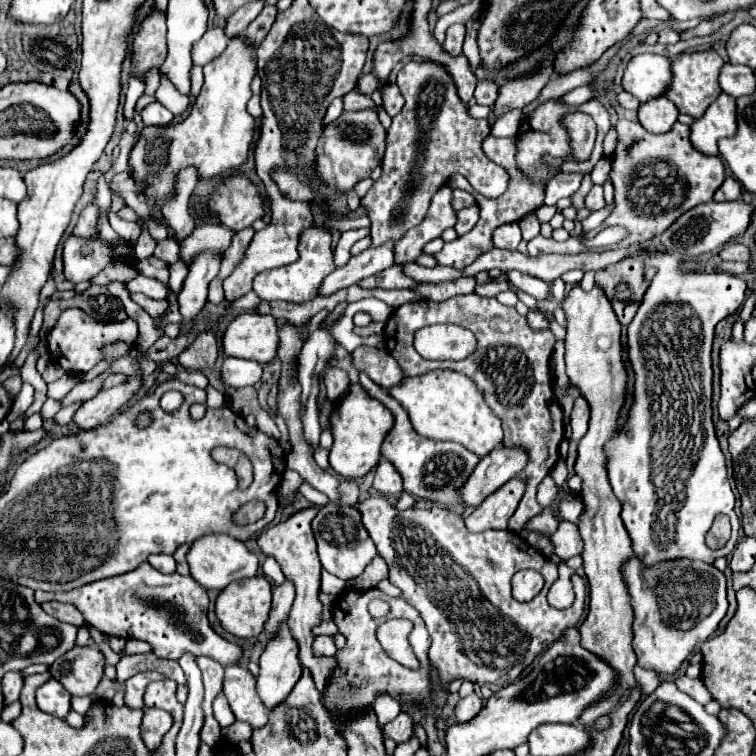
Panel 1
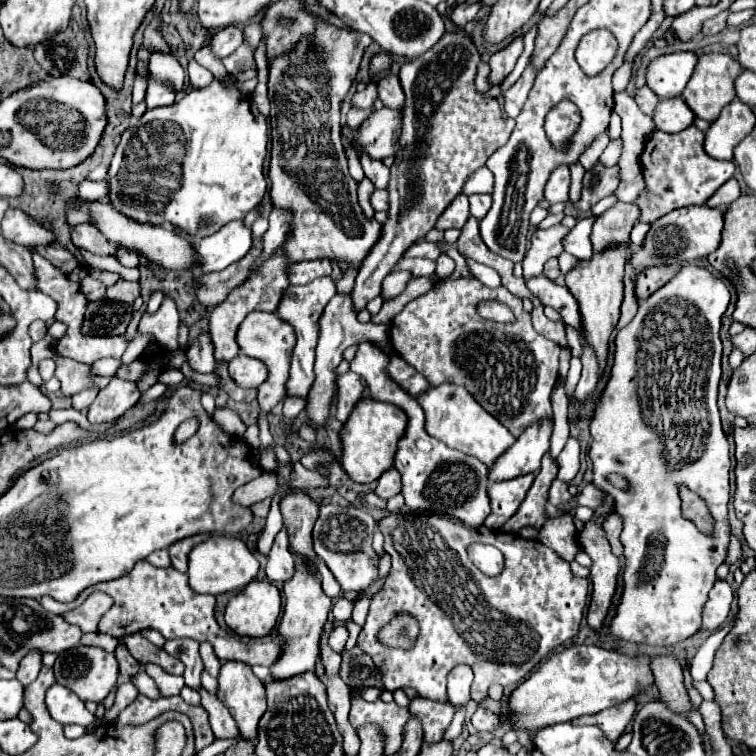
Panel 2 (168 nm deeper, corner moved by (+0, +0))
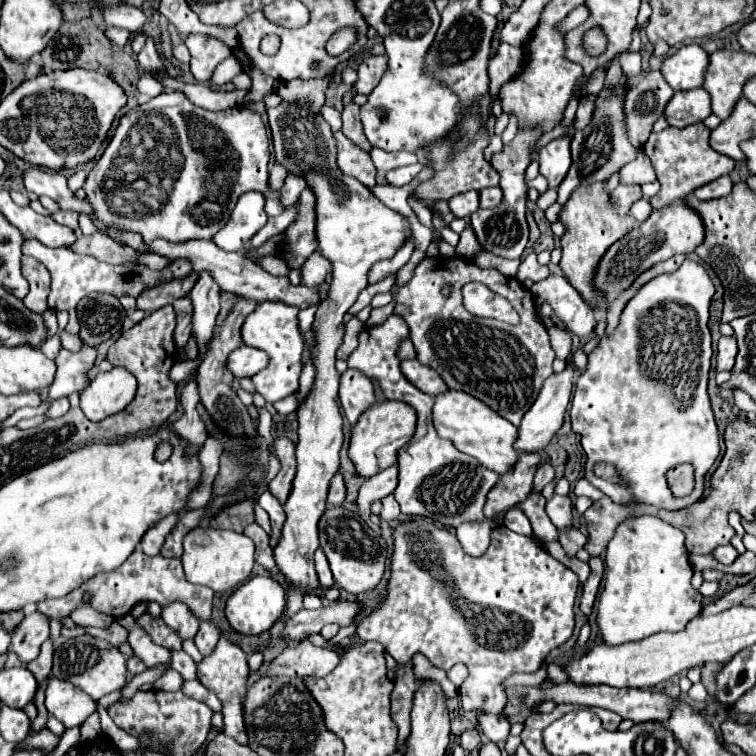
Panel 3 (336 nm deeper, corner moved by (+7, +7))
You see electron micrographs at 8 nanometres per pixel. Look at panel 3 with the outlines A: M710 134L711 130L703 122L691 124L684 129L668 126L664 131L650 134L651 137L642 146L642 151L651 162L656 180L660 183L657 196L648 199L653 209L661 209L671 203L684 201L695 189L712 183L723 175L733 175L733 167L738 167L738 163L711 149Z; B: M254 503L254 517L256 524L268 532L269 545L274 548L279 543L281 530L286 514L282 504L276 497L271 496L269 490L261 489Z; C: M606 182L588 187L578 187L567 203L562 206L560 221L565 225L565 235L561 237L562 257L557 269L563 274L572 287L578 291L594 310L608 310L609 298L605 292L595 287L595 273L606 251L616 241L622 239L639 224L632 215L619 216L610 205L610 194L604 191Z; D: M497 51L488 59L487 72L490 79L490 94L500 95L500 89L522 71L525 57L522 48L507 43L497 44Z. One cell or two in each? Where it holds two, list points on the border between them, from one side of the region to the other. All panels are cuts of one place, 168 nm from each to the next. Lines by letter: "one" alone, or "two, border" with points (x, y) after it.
A: one
B: two, border (256, 501), (268, 515), (269, 532)
C: one
D: one

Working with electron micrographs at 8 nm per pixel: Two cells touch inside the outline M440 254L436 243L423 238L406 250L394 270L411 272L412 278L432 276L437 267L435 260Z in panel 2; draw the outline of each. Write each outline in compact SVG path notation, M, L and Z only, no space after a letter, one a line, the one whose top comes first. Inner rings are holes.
M424 238L416 241L403 255L403 258L424 258L435 261L438 259L441 252L437 244Z
M403 258L394 266L395 271L411 272L412 278L432 276L436 270L435 261L424 258Z

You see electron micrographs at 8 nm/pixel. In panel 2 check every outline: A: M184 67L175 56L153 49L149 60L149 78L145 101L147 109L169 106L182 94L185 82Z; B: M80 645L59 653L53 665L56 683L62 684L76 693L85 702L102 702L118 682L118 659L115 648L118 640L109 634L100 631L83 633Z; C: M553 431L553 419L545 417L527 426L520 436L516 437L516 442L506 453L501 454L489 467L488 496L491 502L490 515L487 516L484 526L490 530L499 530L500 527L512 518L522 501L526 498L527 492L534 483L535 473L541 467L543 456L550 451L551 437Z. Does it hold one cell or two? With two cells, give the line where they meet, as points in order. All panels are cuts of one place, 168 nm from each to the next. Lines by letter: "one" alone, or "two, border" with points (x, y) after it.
A: two, border (149, 75), (151, 74), (158, 80), (166, 80), (178, 95)
B: two, border (81, 644), (95, 645), (114, 653)
C: two, border (534, 473), (524, 473), (508, 479), (489, 481)

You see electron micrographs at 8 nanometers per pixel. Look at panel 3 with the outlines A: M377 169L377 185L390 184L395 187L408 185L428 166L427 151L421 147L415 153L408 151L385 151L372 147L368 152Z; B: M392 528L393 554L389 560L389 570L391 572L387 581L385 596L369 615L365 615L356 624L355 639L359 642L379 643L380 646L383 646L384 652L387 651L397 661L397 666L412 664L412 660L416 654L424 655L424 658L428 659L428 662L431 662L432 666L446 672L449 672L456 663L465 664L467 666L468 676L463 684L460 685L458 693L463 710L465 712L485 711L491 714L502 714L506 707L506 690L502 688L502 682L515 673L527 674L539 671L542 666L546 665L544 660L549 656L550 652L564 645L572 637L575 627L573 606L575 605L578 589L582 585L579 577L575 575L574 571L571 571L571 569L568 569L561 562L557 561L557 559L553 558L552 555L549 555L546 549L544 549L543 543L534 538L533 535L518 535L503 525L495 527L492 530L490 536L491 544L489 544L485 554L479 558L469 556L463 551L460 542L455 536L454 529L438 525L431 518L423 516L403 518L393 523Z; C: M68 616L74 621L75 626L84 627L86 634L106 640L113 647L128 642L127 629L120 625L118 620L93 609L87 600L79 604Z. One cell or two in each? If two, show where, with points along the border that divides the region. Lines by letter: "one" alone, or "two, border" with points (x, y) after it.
A: two, border (424, 166), (419, 161), (413, 164), (394, 167), (384, 176), (388, 183)
B: one
C: two, border (114, 620), (102, 627), (84, 627)

